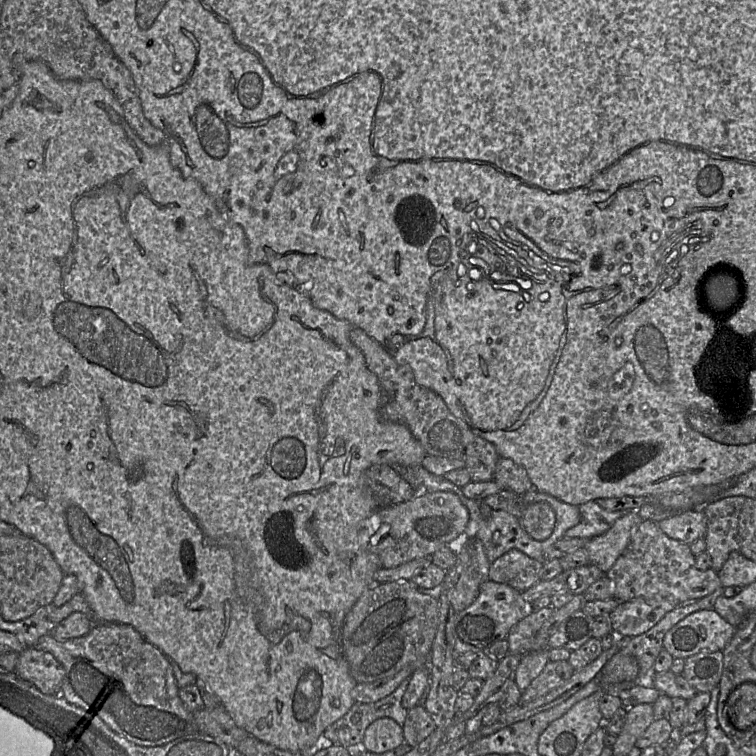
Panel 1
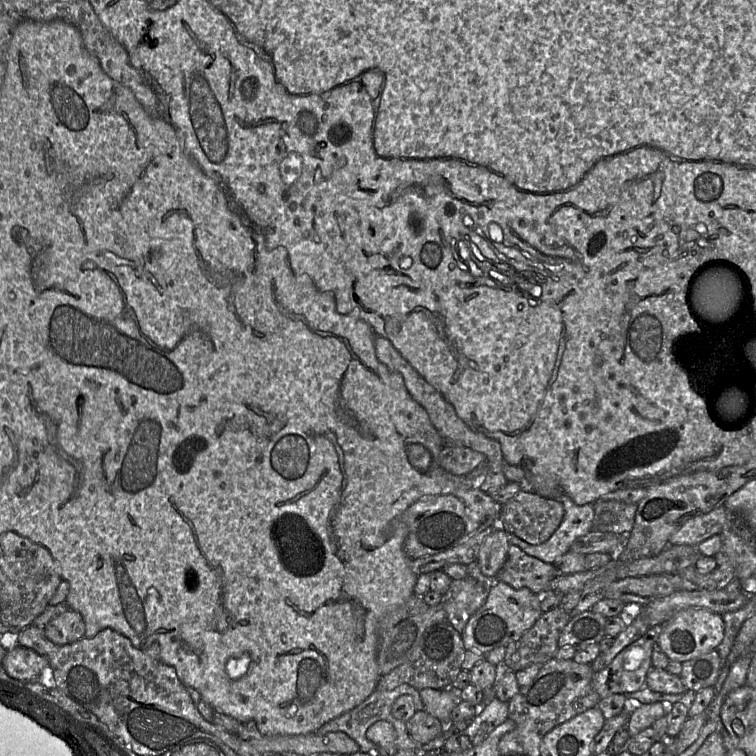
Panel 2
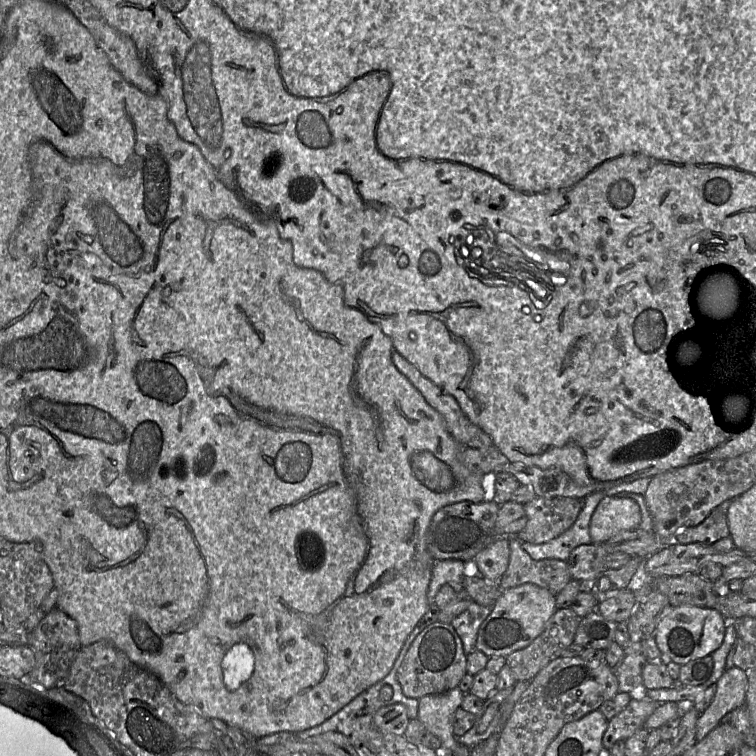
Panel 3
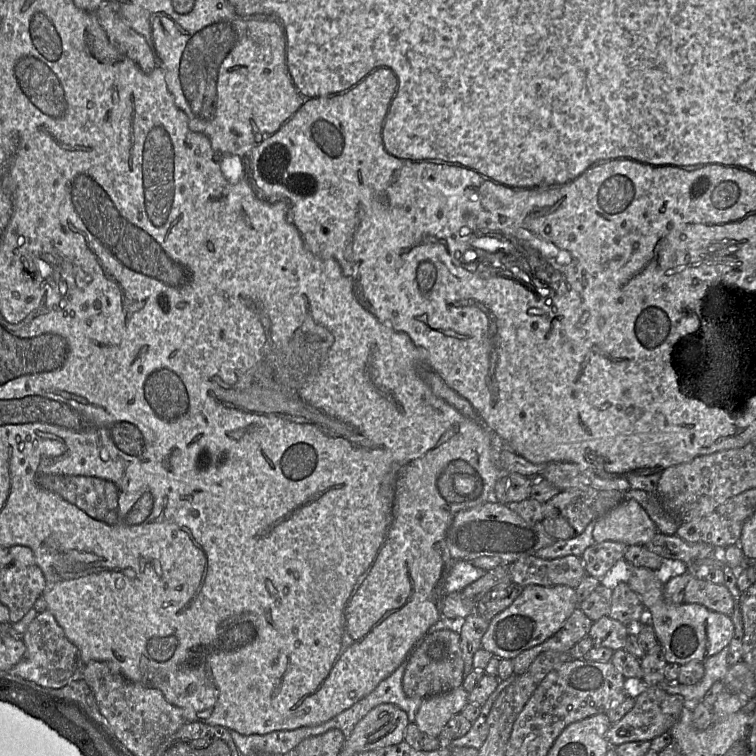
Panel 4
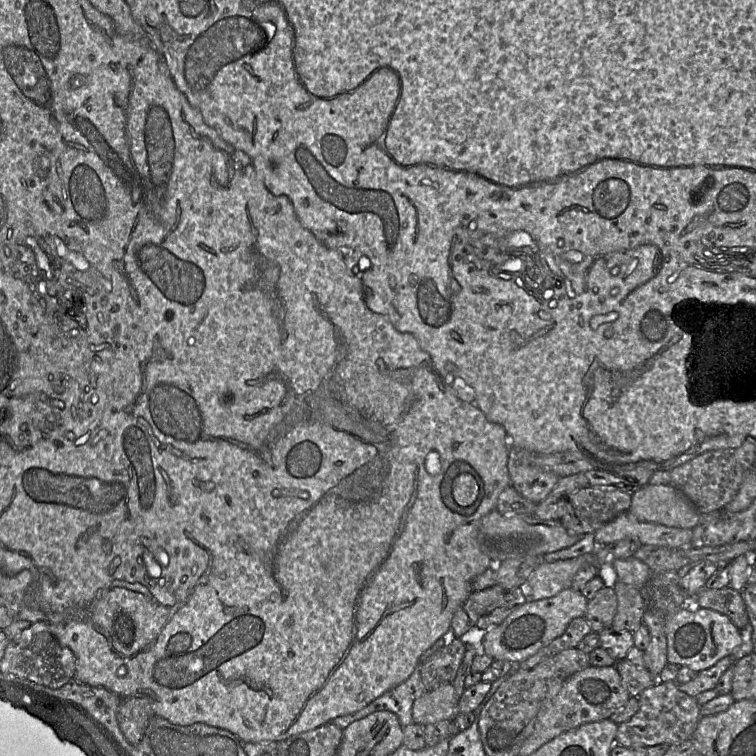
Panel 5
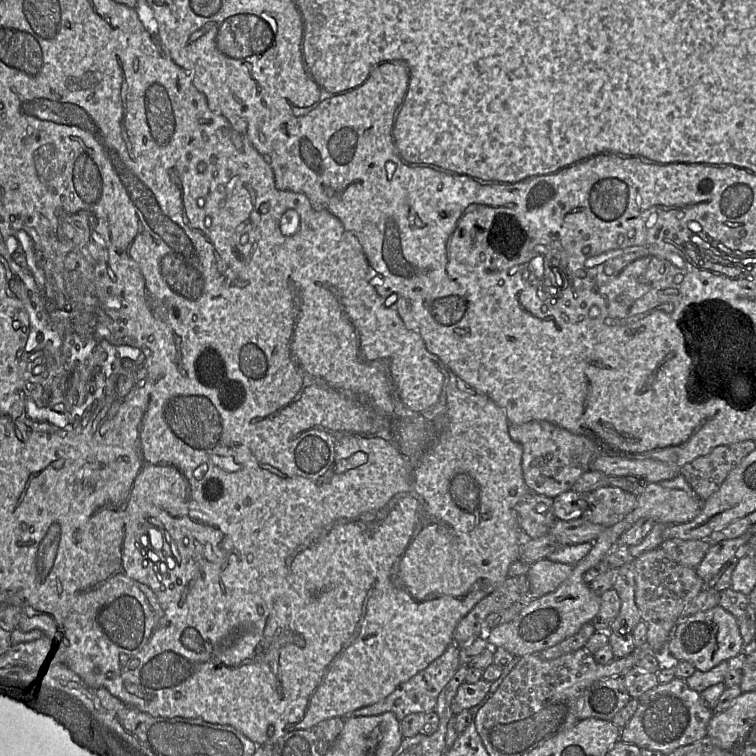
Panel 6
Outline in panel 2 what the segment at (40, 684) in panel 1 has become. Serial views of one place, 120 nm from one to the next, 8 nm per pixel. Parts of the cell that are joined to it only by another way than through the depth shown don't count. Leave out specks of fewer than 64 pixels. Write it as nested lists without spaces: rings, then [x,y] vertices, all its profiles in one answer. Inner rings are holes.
[[[13,645],[7,650],[2,661],[6,672],[21,681],[37,681],[41,673],[49,667],[49,660],[31,648]]]

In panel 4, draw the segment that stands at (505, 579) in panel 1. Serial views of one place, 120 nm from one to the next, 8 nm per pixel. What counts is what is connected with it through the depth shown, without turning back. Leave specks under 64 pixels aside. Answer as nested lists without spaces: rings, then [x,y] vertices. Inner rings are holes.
[[[529,556],[507,565],[512,583],[521,588],[527,585],[576,588],[586,576],[582,560],[578,556],[543,559]]]

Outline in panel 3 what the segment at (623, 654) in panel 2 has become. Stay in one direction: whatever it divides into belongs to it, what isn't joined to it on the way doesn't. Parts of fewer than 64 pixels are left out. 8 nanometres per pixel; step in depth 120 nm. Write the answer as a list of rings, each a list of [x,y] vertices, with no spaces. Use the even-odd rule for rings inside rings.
[[[642,642],[623,648],[625,656],[623,660],[612,668],[618,679],[619,692],[627,692],[632,697],[643,696],[646,689],[643,686],[642,670],[647,663],[643,654]]]

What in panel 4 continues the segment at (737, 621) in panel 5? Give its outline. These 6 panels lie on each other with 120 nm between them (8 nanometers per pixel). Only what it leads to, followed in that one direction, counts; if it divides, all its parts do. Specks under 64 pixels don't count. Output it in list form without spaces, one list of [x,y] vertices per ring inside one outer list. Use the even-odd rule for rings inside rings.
[[[695,576],[687,584],[684,603],[702,604],[706,608],[731,616],[734,600],[724,584],[714,584]]]

